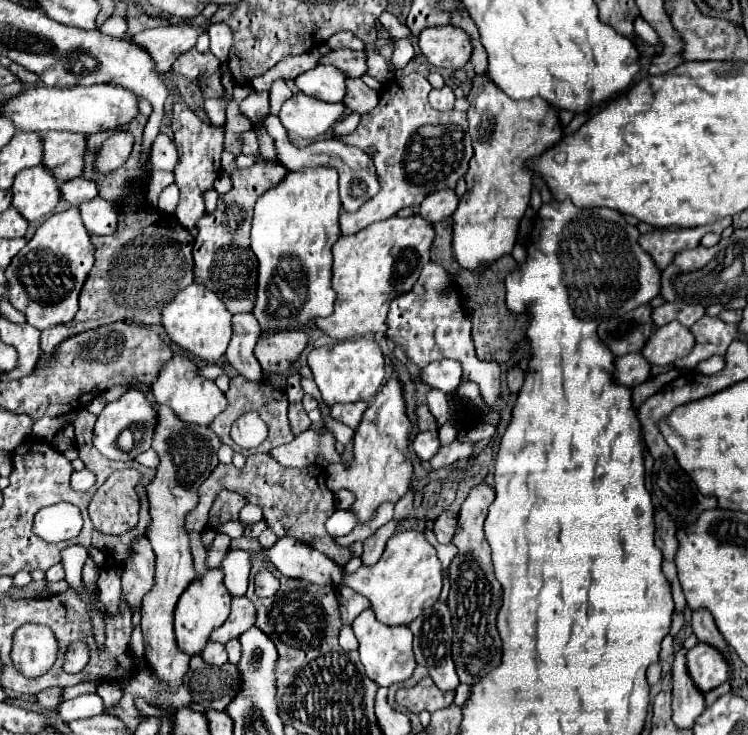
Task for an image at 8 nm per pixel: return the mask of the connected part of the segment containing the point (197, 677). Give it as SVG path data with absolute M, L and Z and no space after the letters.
M199 655L191 657L187 677L183 677L183 685L191 691L195 703L215 711L223 711L241 691L241 671L237 663L227 661L225 665L209 665Z

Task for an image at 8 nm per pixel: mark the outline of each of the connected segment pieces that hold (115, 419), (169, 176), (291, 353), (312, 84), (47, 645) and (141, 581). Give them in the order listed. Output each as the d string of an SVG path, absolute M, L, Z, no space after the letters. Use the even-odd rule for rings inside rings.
M129 387L117 401L105 405L101 415L97 417L97 423L93 429L93 441L95 441L95 447L99 449L99 453L103 453L103 457L113 459L113 461L133 461L139 453L143 453L151 447L155 429L157 429L157 407L155 407L155 403L149 399L149 395L145 391ZM123 429L129 429L133 433L135 441L133 441L131 451L121 451L121 447L117 445L117 439L119 439Z
M153 171L151 185L149 185L149 195L147 195L147 199L149 199L149 203L151 203L153 207L157 207L157 197L159 197L159 193L161 193L167 185L171 185L171 183L173 183L173 173L171 173L171 171Z
M305 331L291 333L271 333L257 341L255 357L261 363L263 373L283 373L287 371L305 351L309 343L309 335Z
M317 65L315 69L301 73L295 79L295 85L311 97L319 97L327 103L339 103L347 95L345 81L347 75L341 69L335 69L331 65Z
M25 623L13 635L11 659L25 677L45 675L57 659L57 639L47 625Z
M139 539L137 545L133 547L133 557L127 561L121 573L121 583L123 583L123 597L131 611L139 611L141 599L147 591L153 587L153 563L155 555L147 539Z

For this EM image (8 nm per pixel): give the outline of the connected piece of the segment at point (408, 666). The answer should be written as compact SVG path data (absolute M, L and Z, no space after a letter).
M365 609L361 615L355 617L353 631L355 631L355 637L359 641L359 655L361 655L361 663L365 667L365 673L379 687L389 687L393 683L401 683L401 681L411 677L411 673L415 669L415 657L413 657L413 649L411 649L413 635L411 635L409 627L383 625L375 619L371 609Z

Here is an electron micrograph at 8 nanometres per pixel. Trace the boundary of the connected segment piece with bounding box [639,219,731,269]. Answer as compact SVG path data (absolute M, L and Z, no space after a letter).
M723 219L717 221L713 225L707 227L693 227L693 229L661 229L661 231L653 231L647 235L639 237L639 245L643 245L643 249L647 253L651 253L653 261L665 269L667 265L671 265L673 257L683 251L683 249L693 249L699 245L701 237L709 231L713 233L723 233L723 229L731 227L731 219Z

